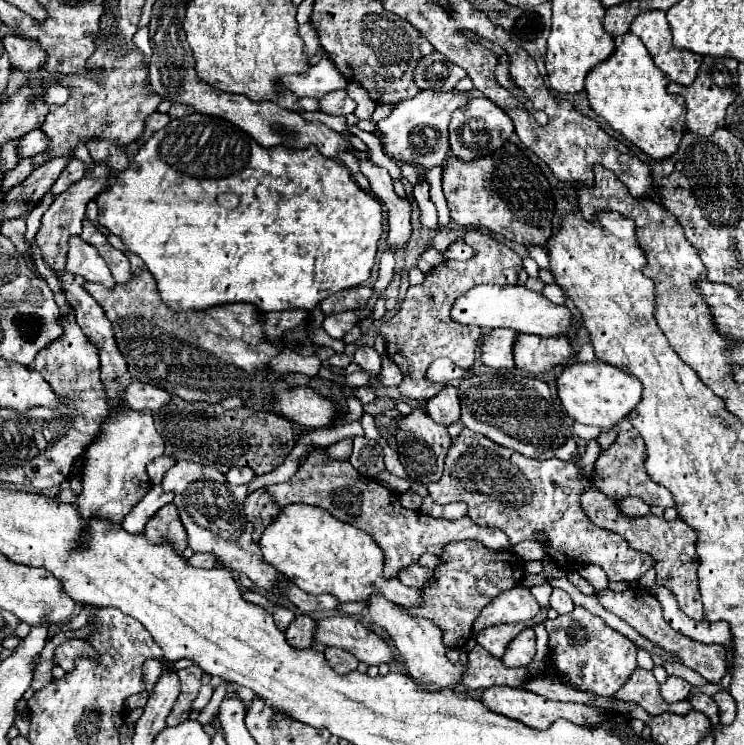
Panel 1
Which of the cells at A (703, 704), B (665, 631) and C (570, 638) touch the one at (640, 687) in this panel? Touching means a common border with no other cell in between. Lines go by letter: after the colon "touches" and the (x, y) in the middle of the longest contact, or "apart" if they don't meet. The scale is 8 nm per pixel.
A: touches (690, 703)
B: apart
C: touches (625, 681)

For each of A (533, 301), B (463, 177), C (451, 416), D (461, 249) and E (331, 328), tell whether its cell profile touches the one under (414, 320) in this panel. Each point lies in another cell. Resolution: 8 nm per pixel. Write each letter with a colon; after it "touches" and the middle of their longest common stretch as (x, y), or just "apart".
A: touches (466, 292)
B: touches (478, 227)
C: touches (437, 393)
D: touches (469, 246)
E: apart

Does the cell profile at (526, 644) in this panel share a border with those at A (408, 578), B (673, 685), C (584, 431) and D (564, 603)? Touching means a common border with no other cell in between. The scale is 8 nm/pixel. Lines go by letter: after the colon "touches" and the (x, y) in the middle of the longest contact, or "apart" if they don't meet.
A: apart
B: apart
C: apart
D: apart

